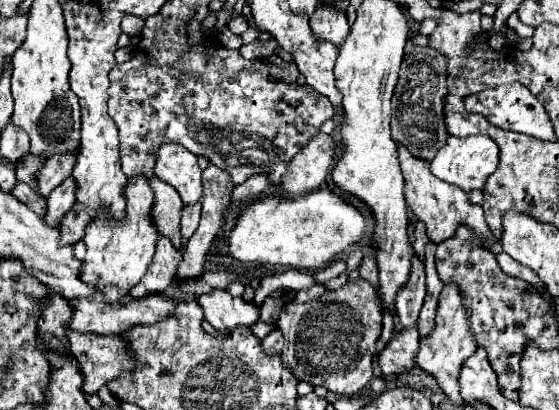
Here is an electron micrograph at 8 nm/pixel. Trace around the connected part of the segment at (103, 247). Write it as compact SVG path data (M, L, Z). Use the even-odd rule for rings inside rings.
M139 175L133 177L125 189L127 199L127 213L123 221L117 221L109 215L101 215L95 223L87 227L85 245L87 255L81 267L81 281L93 285L105 295L105 303L117 303L123 295L127 295L145 275L153 253L159 233L151 221L151 207L153 207L153 191L147 183L147 177Z

